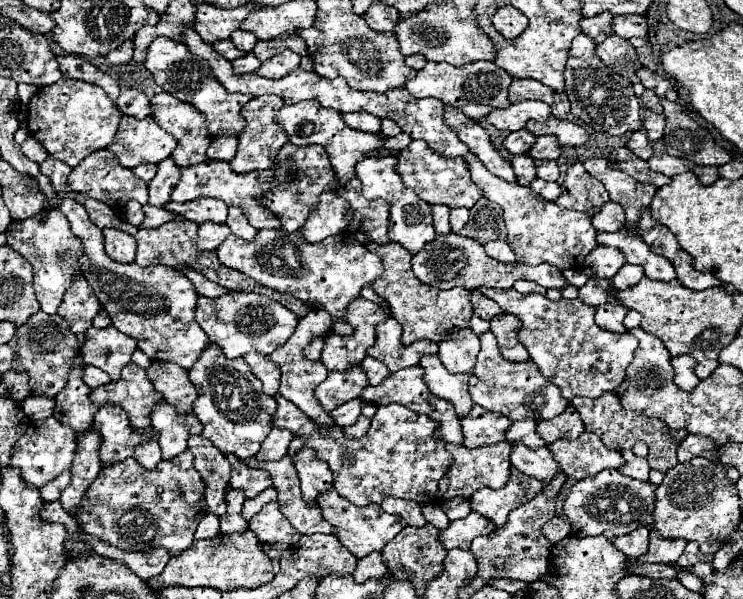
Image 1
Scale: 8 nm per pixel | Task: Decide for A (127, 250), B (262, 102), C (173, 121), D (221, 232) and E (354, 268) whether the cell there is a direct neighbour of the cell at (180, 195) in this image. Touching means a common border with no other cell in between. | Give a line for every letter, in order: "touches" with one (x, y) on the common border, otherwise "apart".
A: apart
B: touches (247, 171)
C: touches (194, 165)
D: apart
E: touches (267, 228)

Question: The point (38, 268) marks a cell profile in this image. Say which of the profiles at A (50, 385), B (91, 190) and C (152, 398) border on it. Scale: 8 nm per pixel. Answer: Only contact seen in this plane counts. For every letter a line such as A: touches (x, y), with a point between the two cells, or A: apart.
A: touches (48, 312)
B: apart
C: apart

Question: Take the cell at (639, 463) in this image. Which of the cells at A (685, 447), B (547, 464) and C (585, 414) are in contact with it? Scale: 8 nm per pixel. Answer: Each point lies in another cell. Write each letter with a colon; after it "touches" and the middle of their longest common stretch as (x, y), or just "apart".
A: apart
B: apart
C: touches (648, 463)

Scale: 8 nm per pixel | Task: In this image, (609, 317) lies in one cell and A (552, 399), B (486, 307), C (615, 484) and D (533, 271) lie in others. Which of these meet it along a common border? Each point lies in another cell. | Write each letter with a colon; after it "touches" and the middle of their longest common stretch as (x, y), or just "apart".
A: apart
B: apart
C: apart
D: apart

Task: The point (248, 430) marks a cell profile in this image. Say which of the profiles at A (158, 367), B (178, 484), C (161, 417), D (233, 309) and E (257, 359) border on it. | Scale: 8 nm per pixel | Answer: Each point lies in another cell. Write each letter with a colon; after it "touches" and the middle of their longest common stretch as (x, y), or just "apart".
A: touches (196, 389)
B: apart
C: touches (199, 420)
D: touches (223, 351)
E: touches (257, 377)

